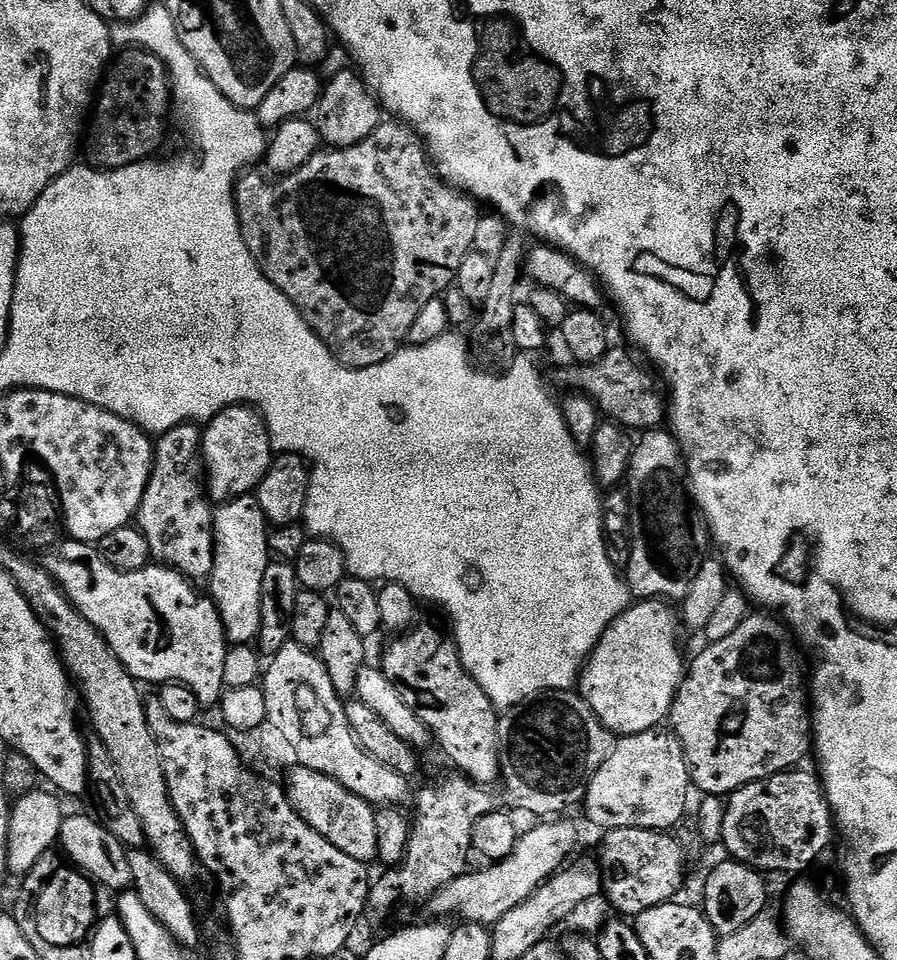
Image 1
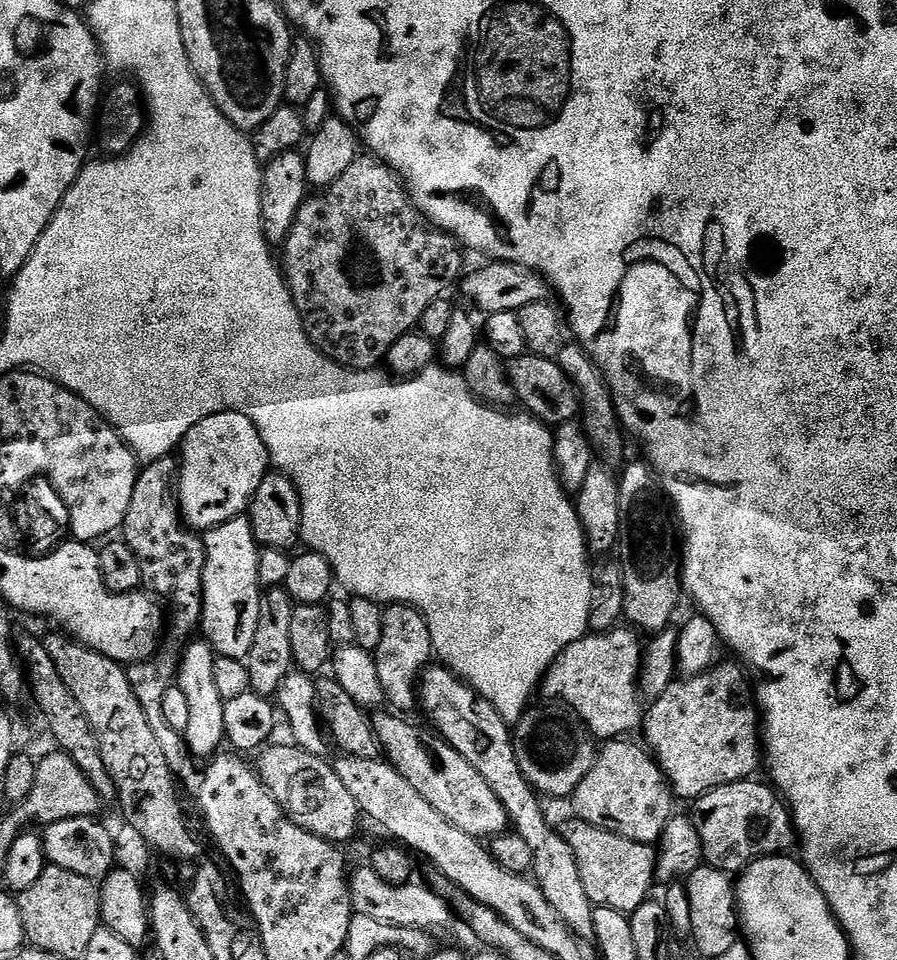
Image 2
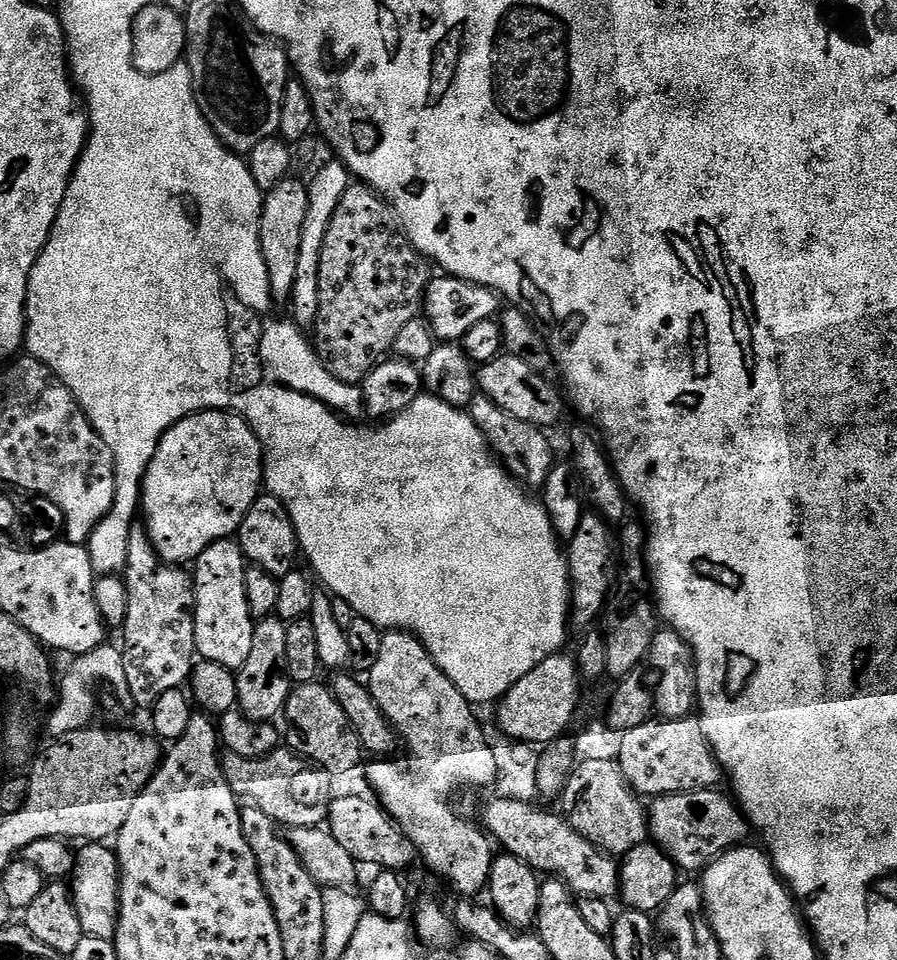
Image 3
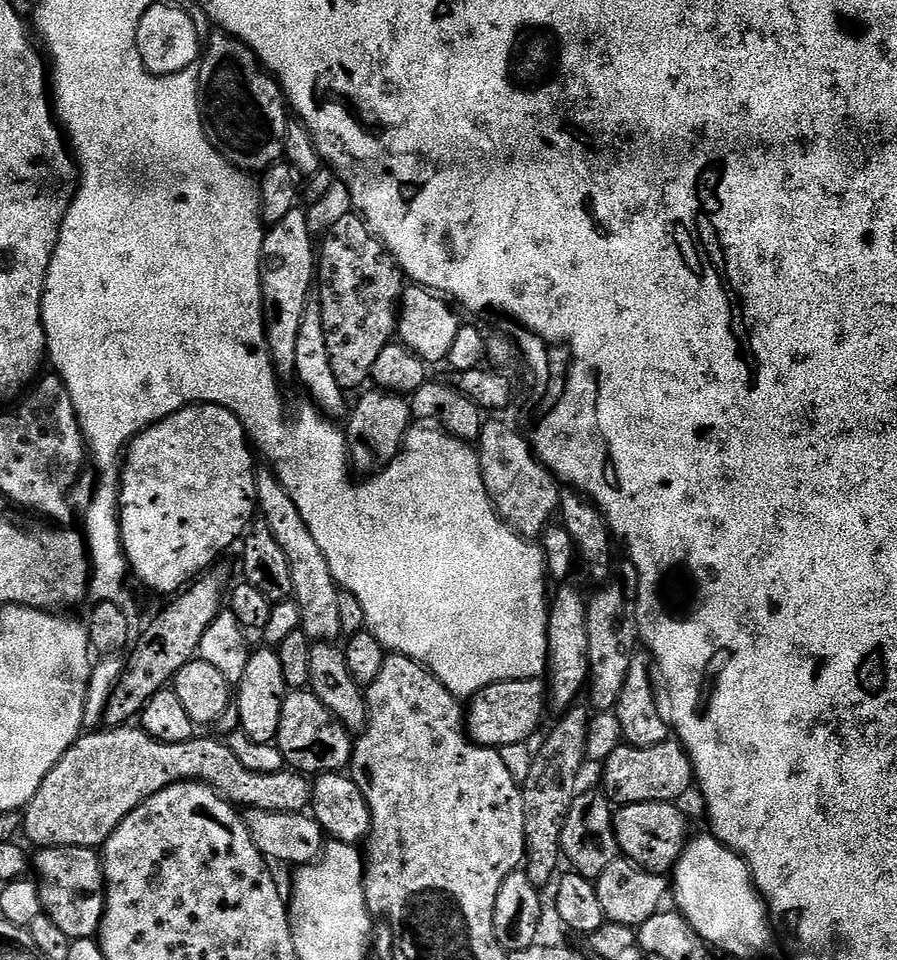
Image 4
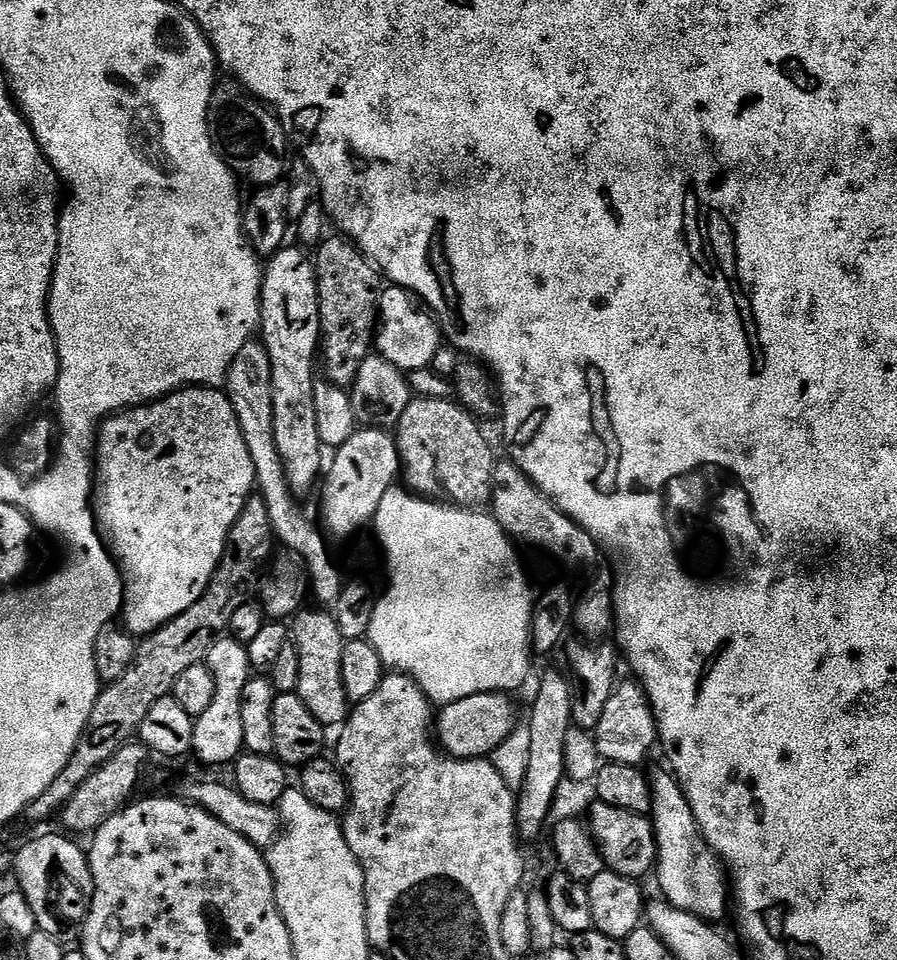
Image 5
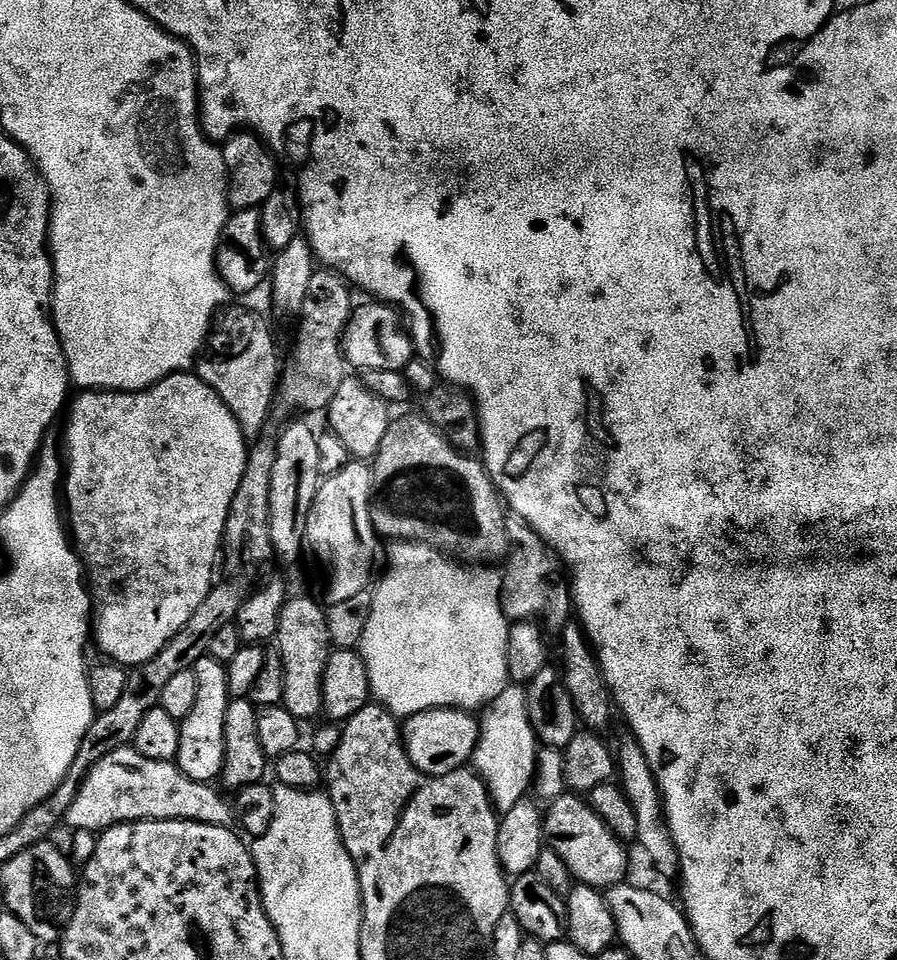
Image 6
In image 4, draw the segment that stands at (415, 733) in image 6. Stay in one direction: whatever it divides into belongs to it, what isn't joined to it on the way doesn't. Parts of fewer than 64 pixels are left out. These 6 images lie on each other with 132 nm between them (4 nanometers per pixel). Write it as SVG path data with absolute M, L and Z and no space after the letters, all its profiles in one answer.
M539 679L503 680L477 692L466 704L466 732L475 744L502 749L531 741L546 713L546 688Z

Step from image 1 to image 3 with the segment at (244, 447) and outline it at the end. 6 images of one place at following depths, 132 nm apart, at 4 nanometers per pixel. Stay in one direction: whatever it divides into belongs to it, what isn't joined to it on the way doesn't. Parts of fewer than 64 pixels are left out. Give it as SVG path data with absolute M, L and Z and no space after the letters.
M213 410L210 412L196 412L192 416L182 418L158 442L158 450L154 450L154 458L150 458L150 466L144 475L144 490L142 493L142 520L148 529L148 537L152 540L156 552L169 564L187 565L201 556L215 540L227 540L235 537L240 531L242 518L246 518L246 510L261 495L264 482L264 449L260 446L260 440L254 434L254 430L235 412L227 410Z

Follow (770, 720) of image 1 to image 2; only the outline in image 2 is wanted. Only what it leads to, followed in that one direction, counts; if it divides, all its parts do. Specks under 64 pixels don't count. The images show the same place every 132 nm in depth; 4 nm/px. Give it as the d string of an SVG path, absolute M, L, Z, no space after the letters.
M720 662L706 672L677 678L668 687L666 694L647 705L642 721L643 743L656 757L669 788L679 799L681 796L684 800L695 802L716 788L739 780L751 780L759 768L761 771L762 716L754 703L753 685L748 685L744 677L745 669L739 663L736 664Z

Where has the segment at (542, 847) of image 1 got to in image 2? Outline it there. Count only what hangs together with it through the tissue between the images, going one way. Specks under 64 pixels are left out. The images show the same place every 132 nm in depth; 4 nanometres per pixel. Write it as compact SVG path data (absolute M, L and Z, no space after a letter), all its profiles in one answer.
M364 866L351 873L352 911L355 915L374 918L374 922L386 922L399 928L418 928L433 930L444 928L454 920L454 912L449 901L439 891L427 888L424 884L413 882L402 886L390 886L390 882L382 882L378 874L374 874L371 866Z

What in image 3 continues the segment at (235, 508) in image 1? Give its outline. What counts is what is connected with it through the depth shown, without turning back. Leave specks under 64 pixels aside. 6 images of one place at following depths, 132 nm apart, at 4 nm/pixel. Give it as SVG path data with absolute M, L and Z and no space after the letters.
M232 538L215 540L194 561L196 651L200 660L218 662L233 670L239 670L246 662L246 657L250 654L250 646L254 646L256 629L256 620L247 604L245 567L244 552L239 543Z

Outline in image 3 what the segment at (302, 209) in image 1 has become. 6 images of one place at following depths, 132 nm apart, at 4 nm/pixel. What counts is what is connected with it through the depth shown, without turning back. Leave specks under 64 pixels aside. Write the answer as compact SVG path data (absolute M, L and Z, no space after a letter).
M363 182L349 183L334 218L330 218L330 230L326 230L326 242L322 242L322 266L318 274L318 318L314 325L314 351L316 357L338 378L347 384L359 385L381 360L392 352L394 338L406 327L410 318L421 315L424 291L434 275L429 261L417 252L408 241L408 235L400 227L392 205Z

